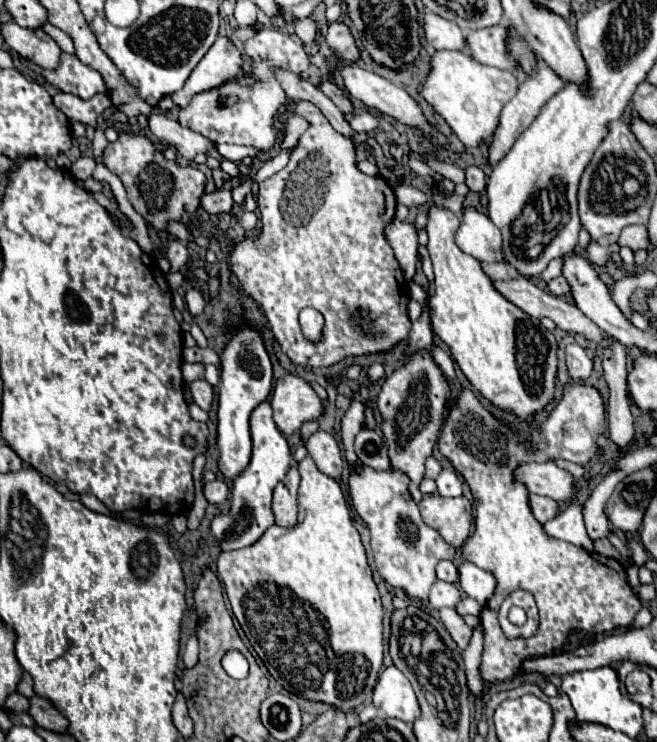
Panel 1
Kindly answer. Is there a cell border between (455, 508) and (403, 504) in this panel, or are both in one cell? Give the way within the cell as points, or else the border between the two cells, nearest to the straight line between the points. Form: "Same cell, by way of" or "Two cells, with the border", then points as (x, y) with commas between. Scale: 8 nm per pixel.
Two cells, with the border (418, 504), (422, 520), (431, 529), (435, 529), (449, 545), (456, 547), (458, 550)

